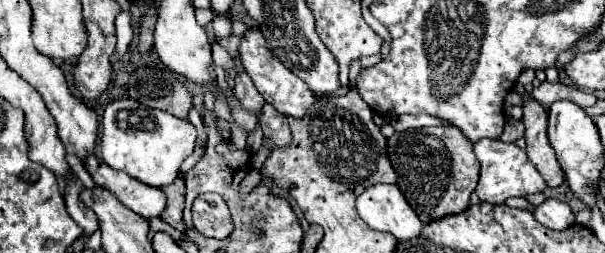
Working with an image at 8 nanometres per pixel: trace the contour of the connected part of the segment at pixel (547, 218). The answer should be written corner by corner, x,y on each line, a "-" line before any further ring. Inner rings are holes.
546,200
542,206
536,208
534,216
540,224
544,224
546,228
552,228
552,230
564,230
564,228
576,224
570,206
560,200

